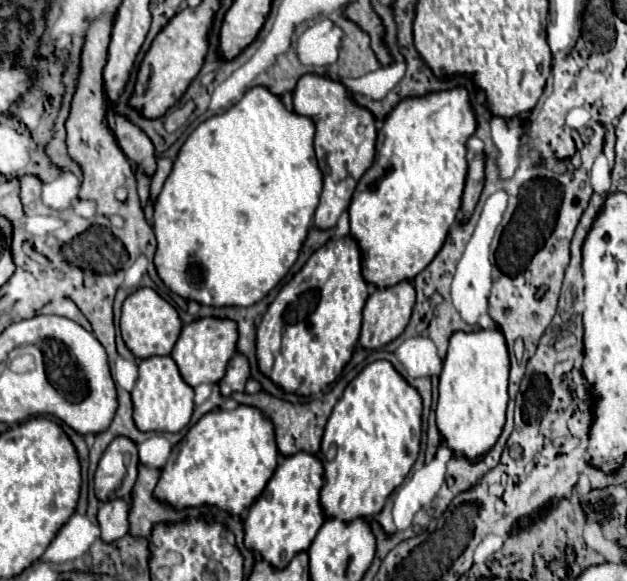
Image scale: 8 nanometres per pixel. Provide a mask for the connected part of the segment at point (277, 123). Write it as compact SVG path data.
M260 86L250 88L238 104L234 104L230 110L224 114L212 116L206 122L202 122L184 142L174 168L164 182L164 188L158 196L158 202L154 206L154 234L158 240L156 256L154 256L154 266L162 282L180 298L192 300L198 304L206 306L252 306L260 302L290 270L290 266L296 262L298 252L302 248L302 242L308 236L308 230L312 226L314 210L320 200L320 190L322 190L322 178L320 178L320 168L316 166L316 154L312 154L312 122L308 118L300 118L300 114L292 114L284 108L280 98L272 98L268 90L260 90Z

